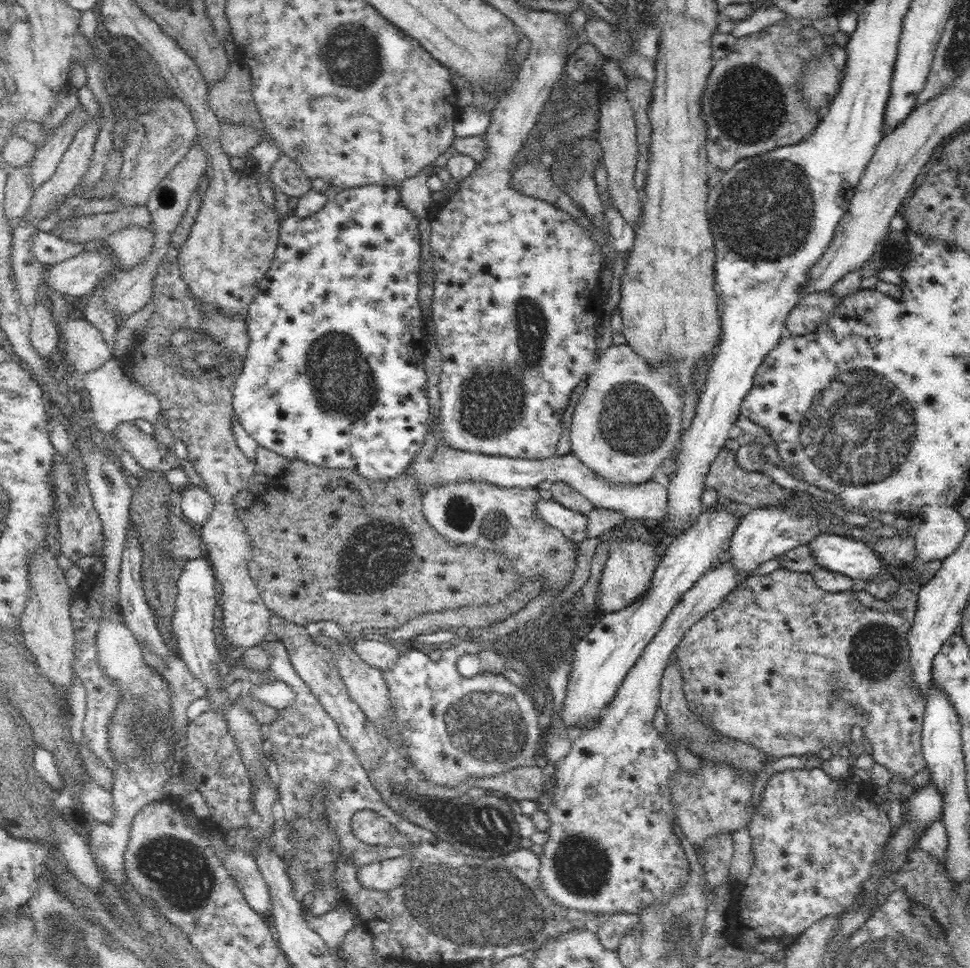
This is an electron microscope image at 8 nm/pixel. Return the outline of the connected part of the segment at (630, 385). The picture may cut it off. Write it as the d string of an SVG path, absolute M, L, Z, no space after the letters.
M626 342L612 344L602 356L596 358L592 372L588 374L588 384L584 394L576 406L572 416L572 454L580 458L586 468L592 468L598 476L614 482L614 484L646 484L650 482L660 468L664 468L666 458L674 450L674 442L682 432L682 408L684 398L680 390L680 382L676 380L674 368L670 364L650 366L642 360L640 354L634 352Z

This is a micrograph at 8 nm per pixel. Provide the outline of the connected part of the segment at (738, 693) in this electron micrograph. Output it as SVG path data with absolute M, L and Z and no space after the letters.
M778 568L770 574L750 574L730 596L722 600L722 604L708 612L702 620L698 620L692 628L684 632L682 642L674 648L670 662L676 662L678 672L682 674L682 692L688 704L688 710L700 718L706 726L710 726L716 734L730 738L730 740L740 740L754 744L754 748L760 748L762 752L770 754L774 760L780 760L784 756L814 756L820 754L820 750L830 750L832 746L842 748L844 754L852 756L854 750L854 740L852 740L852 730L854 726L862 728L862 736L866 738L868 746L872 748L874 760L886 768L886 772L892 778L898 778L902 782L914 782L918 772L928 772L930 768L926 766L924 750L922 750L922 732L924 732L924 714L926 714L926 696L920 692L920 688L914 684L912 666L910 666L910 630L914 624L910 624L906 618L902 618L896 610L878 610L878 608L868 608L864 606L856 592L844 590L844 592L826 592L822 590L816 582L812 572L794 572L788 568Z

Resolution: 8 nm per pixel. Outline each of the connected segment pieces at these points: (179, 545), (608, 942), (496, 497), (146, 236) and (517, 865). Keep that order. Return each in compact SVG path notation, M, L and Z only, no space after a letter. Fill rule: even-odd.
M170 512L168 520L174 524L174 540L168 542L164 546L164 550L168 550L172 554L172 558L180 558L180 556L186 556L186 558L200 558L202 556L202 548L200 548L200 542L202 538L194 534L192 530L192 524L188 520L184 520L178 512Z
M604 914L604 916L600 916L600 926L594 934L598 936L598 940L602 942L602 946L606 950L618 952L620 938L626 936L626 932L636 926L638 926L636 914L610 914L610 916Z
M474 480L430 484L422 496L428 524L448 542L476 544L478 548L502 552L520 576L532 578L536 574L544 574L544 590L548 590L554 582L568 586L578 554L572 552L574 546L568 544L568 538L558 528L552 528L538 518L538 512L534 512L536 500L540 500L538 488L504 488Z
M134 226L130 230L120 230L112 234L106 240L106 244L114 250L118 258L118 266L122 266L122 270L126 272L148 260L154 248L154 238L156 238L156 232L138 230Z
M278 614L270 616L270 636L278 638L286 646L294 672L306 684L308 692L320 702L324 712L336 722L340 736L352 748L354 756L360 760L360 764L368 772L370 782L374 784L374 788L382 796L384 804L394 814L398 814L400 818L406 818L410 824L416 824L420 828L434 832L438 838L442 838L444 842L450 842L452 846L456 846L460 850L468 850L468 854L472 854L472 856L480 856L488 862L492 862L490 858L500 858L500 860L494 860L492 866L498 866L498 870L506 870L506 874L510 878L524 884L532 892L538 906L542 908L544 928L536 934L536 948L542 946L542 942L538 942L540 938L544 938L544 942L546 942L550 938L562 936L562 934L578 928L578 926L572 926L570 922L574 920L574 912L582 912L582 910L564 908L546 894L546 890L542 888L542 880L540 880L540 862L542 860L532 850L520 848L520 840L522 840L520 826L518 826L512 806L506 802L506 798L502 798L498 794L490 794L486 800L470 802L468 794L458 794L450 786L428 784L426 780L422 780L422 776L410 764L410 760L406 758L402 748L394 746L390 738L386 738L382 732L378 732L378 728L366 720L360 706L350 700L350 696L336 672L336 666L334 666L336 664L334 648L328 648L328 650L316 648L310 642L312 636L304 626L288 622ZM444 816L448 816L448 820L444 820Z

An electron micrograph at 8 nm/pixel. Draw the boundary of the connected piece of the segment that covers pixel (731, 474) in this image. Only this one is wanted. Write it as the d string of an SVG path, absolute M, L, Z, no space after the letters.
M728 438L726 444L722 444L722 450L718 452L716 460L710 464L706 478L704 478L704 490L714 490L718 494L718 502L736 502L738 510L742 516L750 514L752 510L760 508L760 506L776 506L776 504L788 504L792 500L792 490L786 490L782 486L778 486L768 474L762 472L750 472L744 470L738 462L736 462L736 454L738 454L738 440Z

